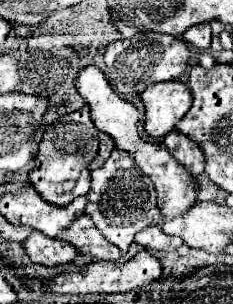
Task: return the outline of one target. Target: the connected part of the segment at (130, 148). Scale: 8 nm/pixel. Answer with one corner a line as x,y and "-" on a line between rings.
90,65
90,67
84,67
78,71
76,75
76,89
80,93
80,97
88,103
90,107
90,117
92,117
92,123
108,133
116,147
126,151
134,163
152,179
154,183
154,189
156,189
156,195
158,195
158,209
164,217
178,217
180,213
186,213
190,209
190,205
194,205
196,201
196,181
192,181
192,177
188,177
188,173
184,173
184,169
180,169
180,165
176,165
176,161
172,161
172,155
168,153
168,149
164,149
162,143
150,143
150,141
144,141
138,133
138,109
124,101
122,97
118,97
112,87
108,85
104,73

